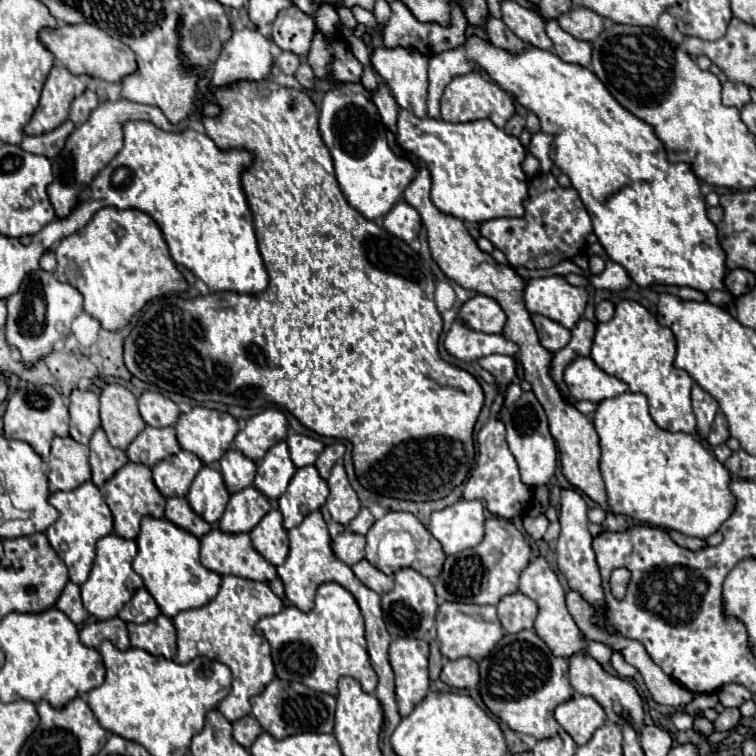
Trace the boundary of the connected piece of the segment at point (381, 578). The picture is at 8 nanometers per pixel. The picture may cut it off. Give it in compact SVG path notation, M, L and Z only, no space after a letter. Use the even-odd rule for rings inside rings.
M361 560L357 564L351 566L351 570L355 572L355 576L369 586L371 590L375 590L377 594L385 594L393 588L393 580L389 576L385 576L381 570L377 570L375 566L371 566L367 560Z

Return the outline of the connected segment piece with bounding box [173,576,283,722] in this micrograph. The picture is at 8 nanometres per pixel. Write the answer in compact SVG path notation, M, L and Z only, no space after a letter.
M223 576L221 590L209 604L183 610L173 618L177 630L177 662L187 664L193 658L205 656L211 660L219 660L229 666L233 672L233 688L227 698L223 698L217 710L229 720L235 722L251 712L249 698L259 694L265 684L275 678L271 648L269 642L255 632L255 624L263 616L279 614L283 610L283 600L273 594L267 582L253 582L239 576Z

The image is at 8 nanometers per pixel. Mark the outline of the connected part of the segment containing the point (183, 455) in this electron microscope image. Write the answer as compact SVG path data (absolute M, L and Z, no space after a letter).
M181 450L179 454L169 456L167 460L155 464L151 470L159 492L165 498L171 498L171 496L185 496L189 492L193 478L201 468L203 464L193 452Z

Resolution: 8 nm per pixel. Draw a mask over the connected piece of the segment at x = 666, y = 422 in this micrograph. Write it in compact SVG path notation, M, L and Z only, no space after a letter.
M621 300L615 306L615 316L609 322L597 324L591 358L601 370L627 382L631 392L641 392L647 396L651 418L659 428L667 432L697 434L697 422L691 410L693 378L685 370L677 370L673 366L675 336L639 302Z

